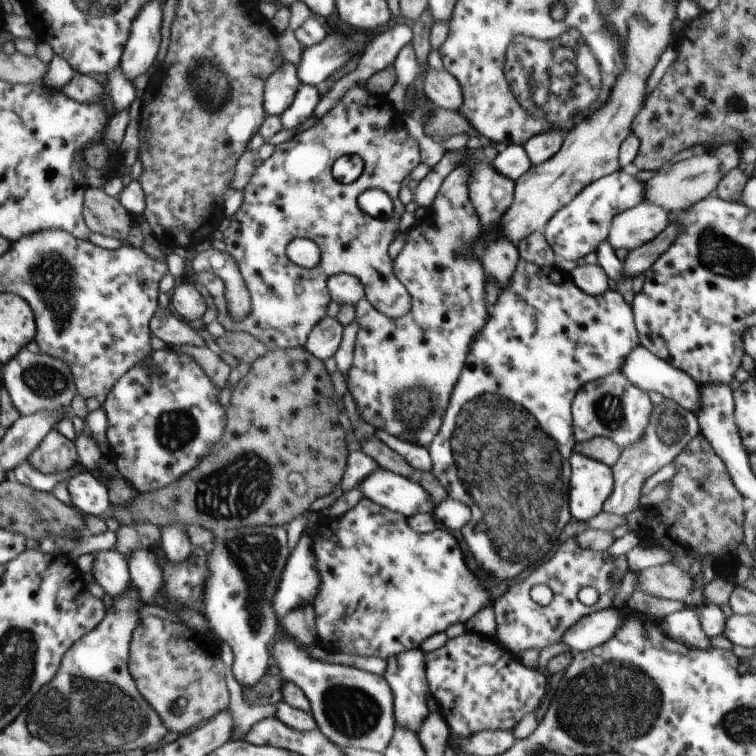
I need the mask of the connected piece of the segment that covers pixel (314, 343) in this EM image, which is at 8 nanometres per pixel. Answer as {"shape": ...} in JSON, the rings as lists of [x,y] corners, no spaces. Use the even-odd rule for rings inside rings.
{"shape":[[[325,316],[317,321],[308,334],[304,347],[309,354],[324,361],[337,350],[342,339],[342,324],[335,318]]]}

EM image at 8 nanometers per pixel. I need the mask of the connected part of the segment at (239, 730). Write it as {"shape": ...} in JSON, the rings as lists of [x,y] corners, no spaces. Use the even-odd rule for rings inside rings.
{"shape":[[[229,674],[229,690],[233,690],[233,706],[229,706],[231,715],[231,741],[238,741],[257,722],[275,717],[275,704],[261,704],[248,706],[241,696],[240,684],[233,674]]]}

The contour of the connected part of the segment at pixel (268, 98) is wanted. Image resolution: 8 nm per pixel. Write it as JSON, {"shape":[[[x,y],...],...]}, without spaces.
{"shape":[[[281,61],[265,81],[265,112],[270,115],[283,113],[292,104],[299,86],[301,82],[297,76],[296,66],[289,61]]]}

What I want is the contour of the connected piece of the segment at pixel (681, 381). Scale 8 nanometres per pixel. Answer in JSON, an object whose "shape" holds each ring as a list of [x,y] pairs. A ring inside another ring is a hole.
{"shape":[[[636,346],[631,353],[627,354],[618,372],[639,390],[645,392],[653,390],[653,392],[661,394],[665,399],[671,399],[693,414],[698,411],[699,385],[688,374],[667,364],[663,359],[658,359],[645,347]]]}

